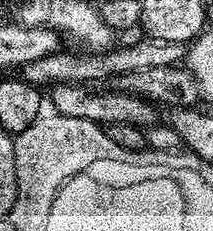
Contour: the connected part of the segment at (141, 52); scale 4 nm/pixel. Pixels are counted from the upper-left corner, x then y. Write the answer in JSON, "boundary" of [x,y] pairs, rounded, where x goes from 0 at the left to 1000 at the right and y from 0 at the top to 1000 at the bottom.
{"boundary":[[[667,156],[653,182],[629,182],[615,199],[573,199],[559,216],[521,208],[493,225],[423,225],[399,238],[408,251],[362,251],[310,216],[272,216],[258,234],[254,221],[221,225],[207,242],[117,268],[94,294],[94,320],[127,355],[183,381],[216,381],[282,355],[423,364],[437,359],[437,338],[479,338],[493,320],[587,329],[657,294],[812,286],[869,255],[873,225],[878,203],[850,182],[775,182],[746,165]]]}

